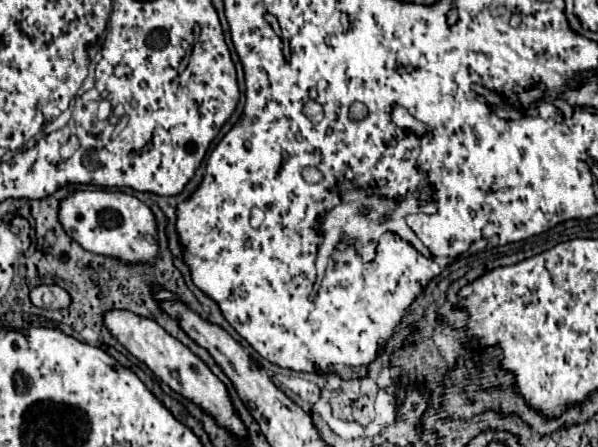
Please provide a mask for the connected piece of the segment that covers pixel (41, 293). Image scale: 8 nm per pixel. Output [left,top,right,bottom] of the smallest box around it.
[30,285,72,311]

